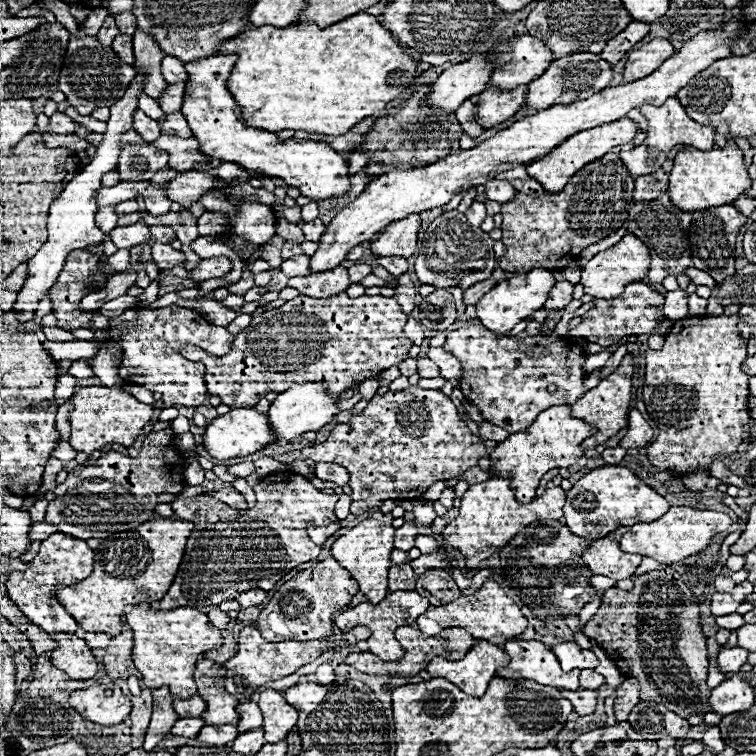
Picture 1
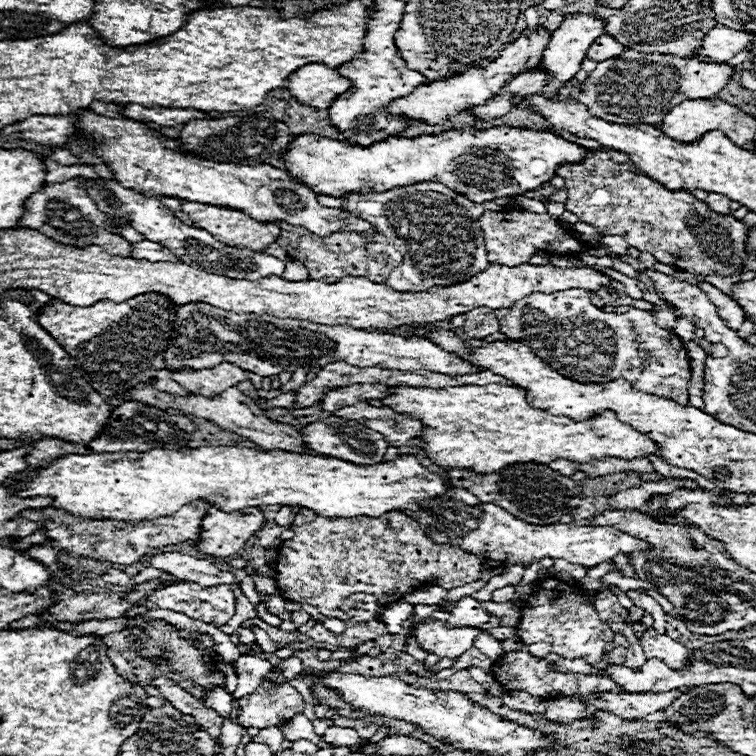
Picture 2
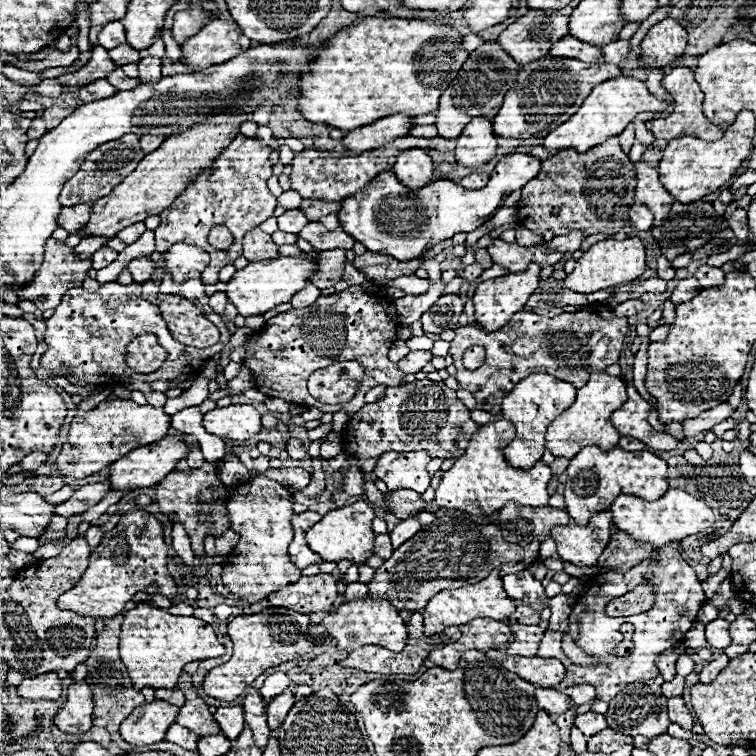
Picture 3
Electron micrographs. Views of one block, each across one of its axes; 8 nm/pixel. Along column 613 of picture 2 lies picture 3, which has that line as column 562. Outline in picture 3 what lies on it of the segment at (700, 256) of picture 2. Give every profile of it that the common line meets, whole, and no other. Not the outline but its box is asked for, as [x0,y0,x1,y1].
[518,136,636,236]

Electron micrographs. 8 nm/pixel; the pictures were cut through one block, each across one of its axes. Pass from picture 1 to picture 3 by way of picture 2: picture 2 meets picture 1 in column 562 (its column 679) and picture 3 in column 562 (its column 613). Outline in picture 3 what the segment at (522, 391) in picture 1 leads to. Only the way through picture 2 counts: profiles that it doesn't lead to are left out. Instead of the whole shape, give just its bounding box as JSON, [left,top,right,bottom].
[450,302,628,416]

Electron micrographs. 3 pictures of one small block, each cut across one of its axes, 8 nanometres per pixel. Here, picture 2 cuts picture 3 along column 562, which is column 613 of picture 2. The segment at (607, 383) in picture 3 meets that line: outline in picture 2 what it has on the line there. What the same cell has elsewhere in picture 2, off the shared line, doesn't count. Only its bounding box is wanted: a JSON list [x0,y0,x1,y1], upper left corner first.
[382,386,658,474]

